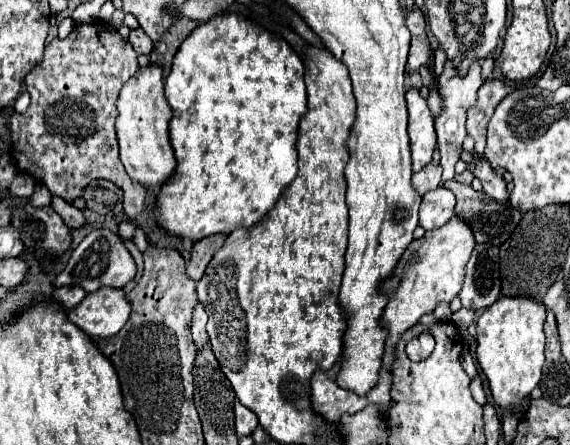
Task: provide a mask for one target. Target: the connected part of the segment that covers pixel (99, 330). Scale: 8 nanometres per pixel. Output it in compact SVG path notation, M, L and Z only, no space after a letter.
M99 288L87 294L83 302L67 312L67 320L91 338L109 338L117 334L131 314L131 306L123 290Z

